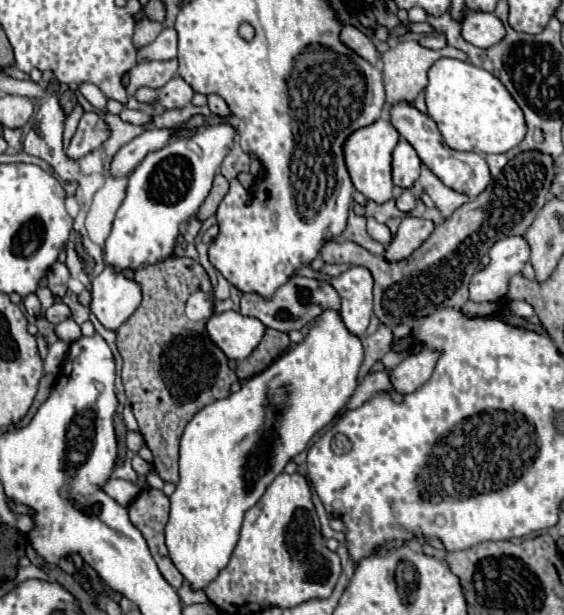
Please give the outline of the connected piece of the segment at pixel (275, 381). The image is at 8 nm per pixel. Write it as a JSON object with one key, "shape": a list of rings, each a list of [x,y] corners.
{"shape":[[[326,310],[318,320],[314,320],[302,342],[288,348],[264,372],[246,380],[238,392],[208,404],[188,422],[180,440],[180,480],[170,496],[166,546],[172,562],[192,588],[206,588],[218,572],[226,568],[238,542],[244,512],[252,508],[272,480],[284,472],[286,462],[300,454],[308,446],[310,438],[346,406],[358,386],[362,360],[364,348],[360,338],[348,332],[338,310]]]}

